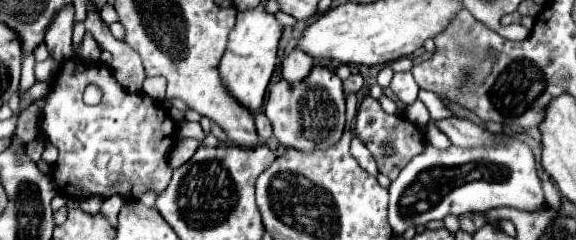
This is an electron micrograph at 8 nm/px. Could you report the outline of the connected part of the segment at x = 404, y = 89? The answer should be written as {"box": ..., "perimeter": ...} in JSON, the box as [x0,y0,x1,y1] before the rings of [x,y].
{"box":[391,72,419,104],"perimeter":[[[397,72],[391,80],[391,90],[395,92],[395,96],[399,100],[403,100],[405,104],[413,104],[417,100],[417,92],[419,92],[419,84],[415,82],[411,72]]]}

